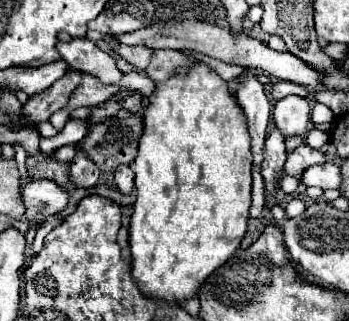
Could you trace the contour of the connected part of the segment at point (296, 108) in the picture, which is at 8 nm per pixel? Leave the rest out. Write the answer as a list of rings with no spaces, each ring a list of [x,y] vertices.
[[[291,94],[275,104],[273,120],[277,128],[283,132],[283,136],[293,136],[293,134],[305,136],[309,126],[309,114],[311,114],[309,102],[301,96]]]

